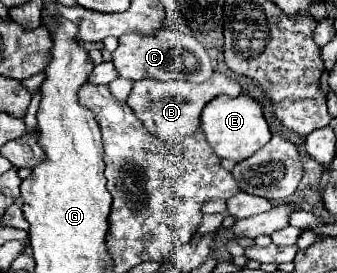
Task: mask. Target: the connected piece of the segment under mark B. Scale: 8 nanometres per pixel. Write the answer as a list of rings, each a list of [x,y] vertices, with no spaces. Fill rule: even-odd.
[[[213,72],[213,76],[201,84],[191,84],[191,82],[183,82],[183,80],[171,80],[171,82],[139,80],[133,84],[133,90],[129,94],[129,106],[143,120],[147,130],[151,130],[161,140],[177,144],[199,128],[199,116],[201,116],[203,106],[219,94],[239,96],[241,84],[235,82],[233,78],[225,76],[223,72]]]

